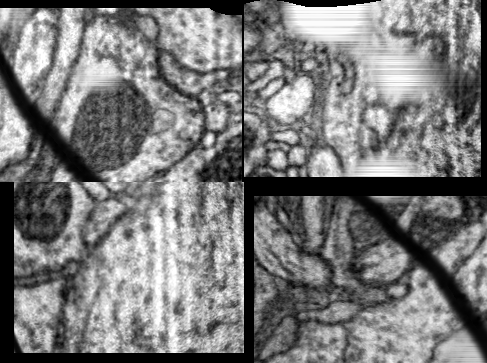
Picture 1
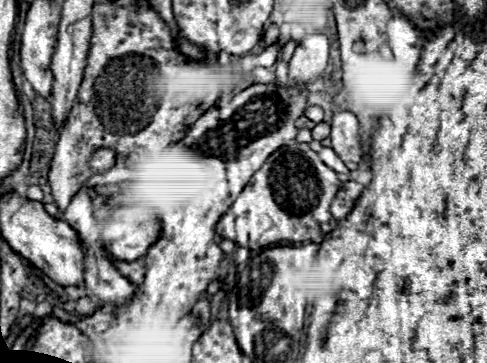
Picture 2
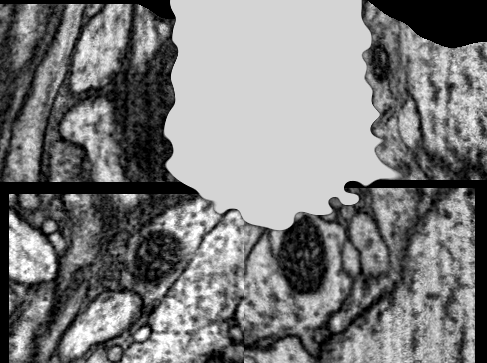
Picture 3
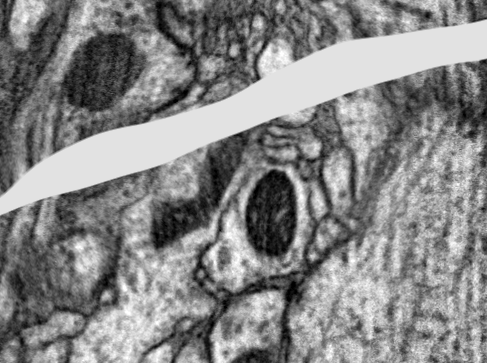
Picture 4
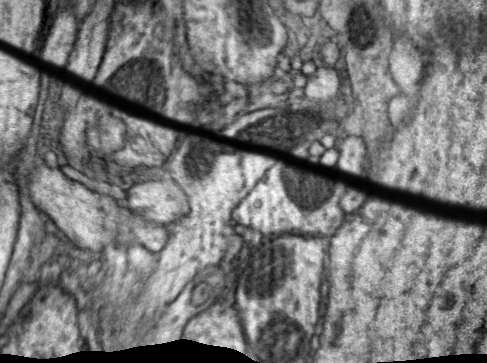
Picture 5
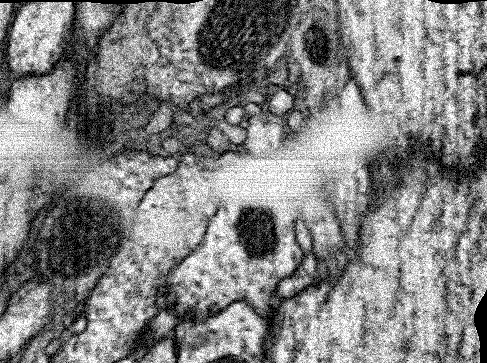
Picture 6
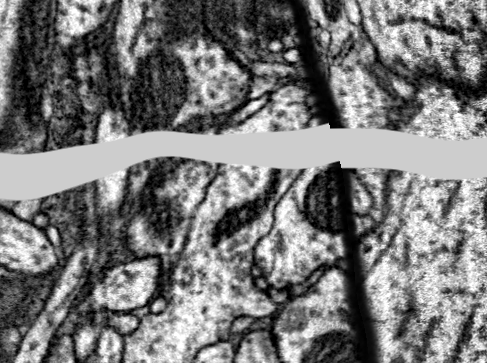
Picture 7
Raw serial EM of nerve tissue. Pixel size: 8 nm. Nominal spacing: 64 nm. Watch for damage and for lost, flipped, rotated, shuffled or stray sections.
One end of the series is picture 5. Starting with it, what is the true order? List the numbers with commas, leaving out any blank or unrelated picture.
5, 2, 1, 4, 7, 3, 6

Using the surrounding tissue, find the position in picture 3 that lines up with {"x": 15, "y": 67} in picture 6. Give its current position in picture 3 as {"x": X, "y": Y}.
{"x": 76, "y": 83}

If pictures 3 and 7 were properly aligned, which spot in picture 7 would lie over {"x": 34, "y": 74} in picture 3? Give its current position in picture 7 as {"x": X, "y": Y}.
{"x": 19, "y": 20}

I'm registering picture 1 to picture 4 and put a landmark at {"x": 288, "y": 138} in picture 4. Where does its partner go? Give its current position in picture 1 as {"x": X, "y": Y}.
{"x": 275, "y": 142}

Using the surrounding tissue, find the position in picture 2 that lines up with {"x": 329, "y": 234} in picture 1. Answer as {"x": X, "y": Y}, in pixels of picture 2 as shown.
{"x": 73, "y": 202}

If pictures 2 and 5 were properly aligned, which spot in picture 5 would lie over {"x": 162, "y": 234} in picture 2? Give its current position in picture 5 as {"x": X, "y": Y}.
{"x": 181, "y": 213}

